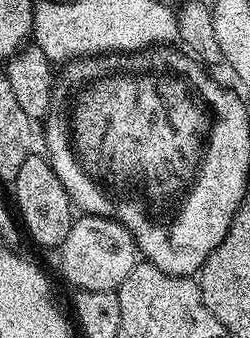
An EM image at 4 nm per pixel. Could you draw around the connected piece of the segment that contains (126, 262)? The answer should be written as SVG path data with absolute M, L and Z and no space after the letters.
M79 216L62 240L62 273L81 291L116 291L128 279L128 271L138 264L140 254L134 236L114 217Z

